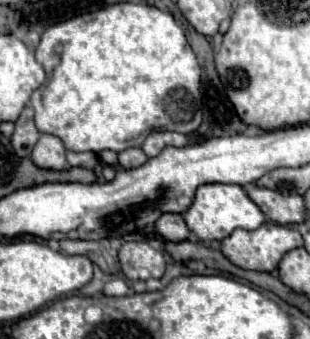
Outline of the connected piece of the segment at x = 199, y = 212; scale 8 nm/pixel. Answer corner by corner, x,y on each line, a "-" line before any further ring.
204,184
196,190
196,198
192,206
184,212
186,226
192,234
196,234
202,242
222,240
232,234
236,228
242,230
256,230
264,224
262,210
248,198
242,186
238,184

